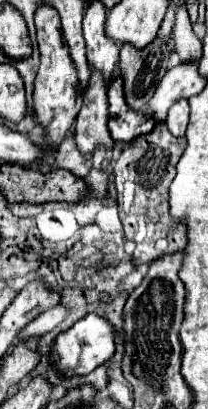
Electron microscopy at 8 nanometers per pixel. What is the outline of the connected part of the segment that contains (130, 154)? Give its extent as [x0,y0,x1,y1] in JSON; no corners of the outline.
[111,123,187,265]

